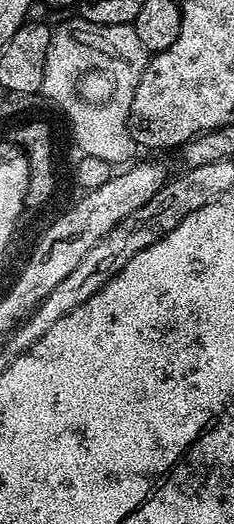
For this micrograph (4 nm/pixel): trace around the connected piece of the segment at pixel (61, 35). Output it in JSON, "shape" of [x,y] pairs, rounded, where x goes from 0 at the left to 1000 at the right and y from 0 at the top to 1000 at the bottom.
{"shape":[[[312,34],[274,38],[222,53],[214,95],[197,95],[197,141],[179,183],[274,212],[274,221],[308,242],[308,267],[346,282],[338,288],[355,296],[436,302],[483,317],[530,317],[585,303],[590,277],[547,246],[556,195],[573,195],[573,172],[590,172],[590,156],[607,156],[607,141],[637,113],[641,103],[624,88],[607,88],[560,46],[436,50]]]}

